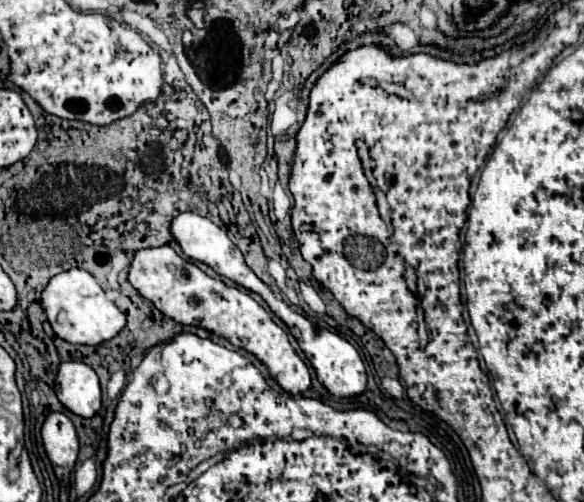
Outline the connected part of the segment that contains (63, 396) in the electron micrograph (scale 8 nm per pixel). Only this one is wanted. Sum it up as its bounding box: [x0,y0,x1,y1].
[56,362,102,418]

